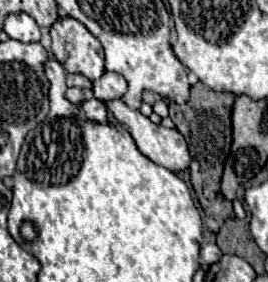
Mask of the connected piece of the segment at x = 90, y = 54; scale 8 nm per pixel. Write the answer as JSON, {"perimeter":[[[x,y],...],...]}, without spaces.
{"perimeter":[[[70,16],[58,18],[50,26],[50,54],[58,60],[66,72],[82,74],[88,80],[98,80],[104,74],[104,50],[96,36],[88,32],[84,24]]]}

